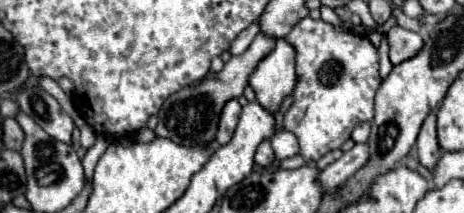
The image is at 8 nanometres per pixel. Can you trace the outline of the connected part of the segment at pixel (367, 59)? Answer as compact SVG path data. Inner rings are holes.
M306 16L284 38L296 48L296 86L292 92L292 106L284 112L284 130L292 132L300 142L300 156L312 164L330 150L340 148L352 134L354 126L374 116L374 94L382 82L378 76L378 48L364 34L338 32L324 20Z

